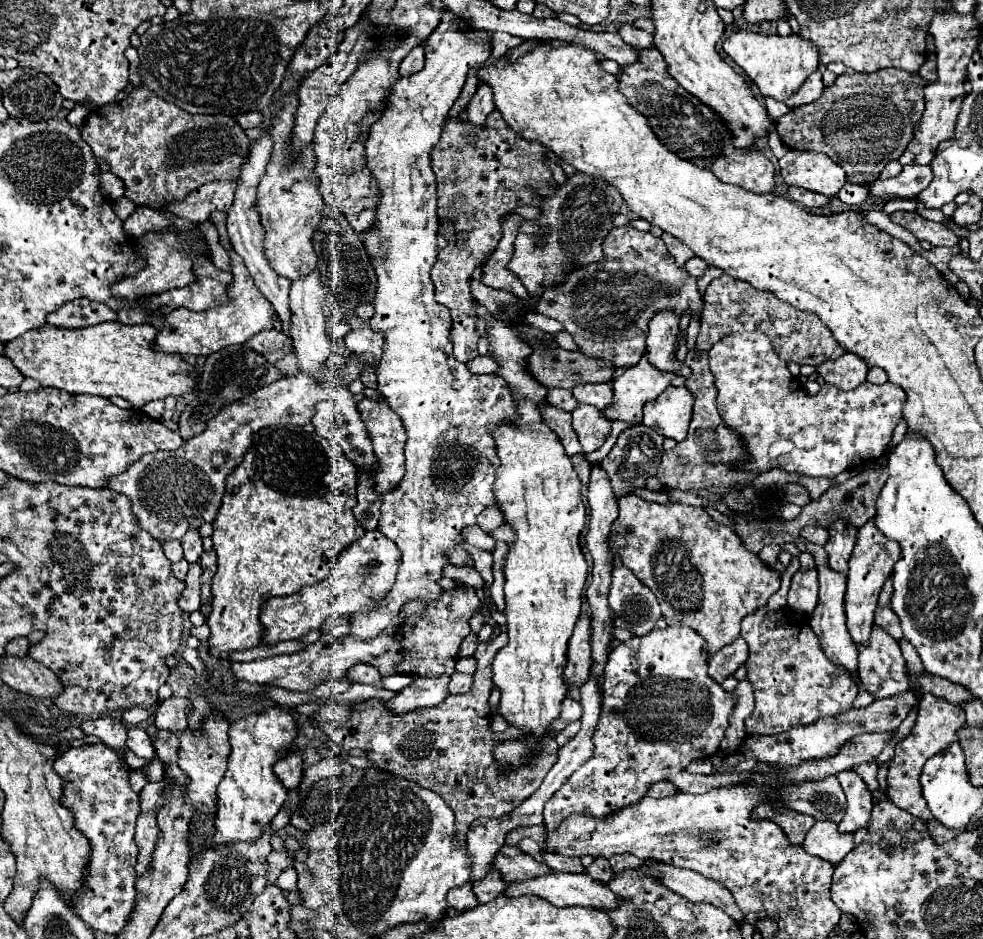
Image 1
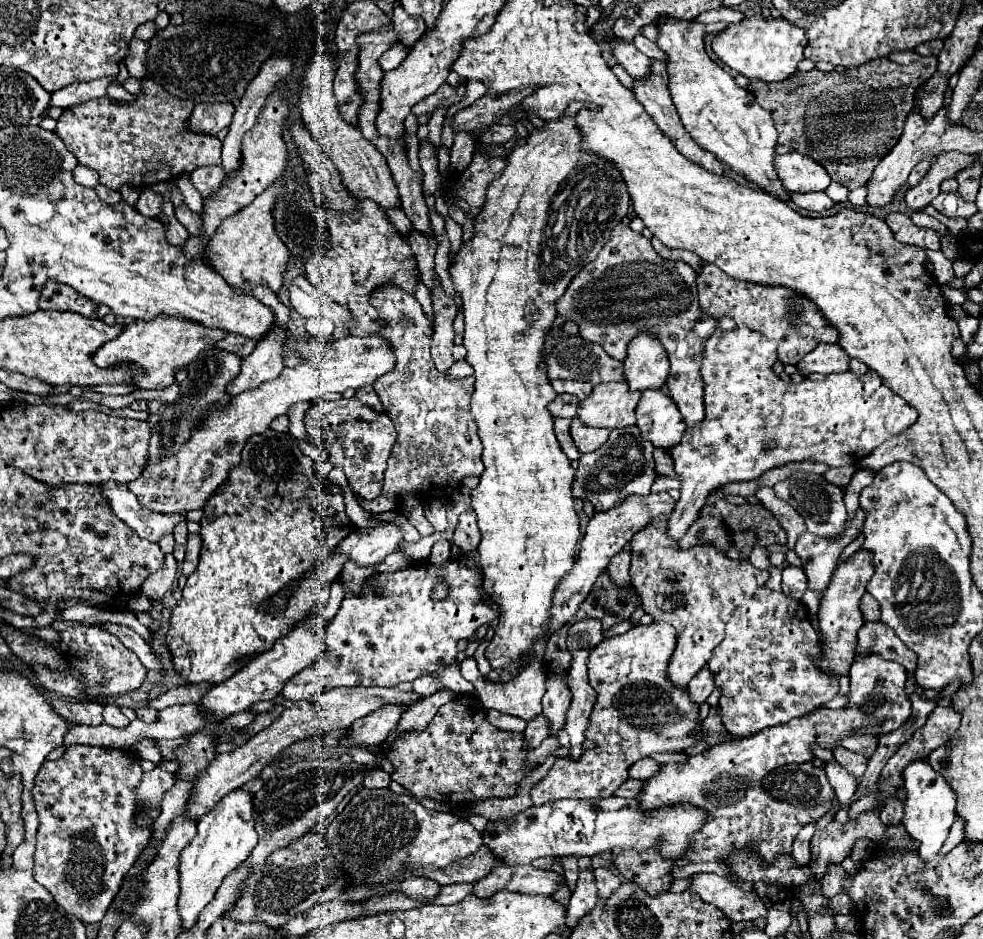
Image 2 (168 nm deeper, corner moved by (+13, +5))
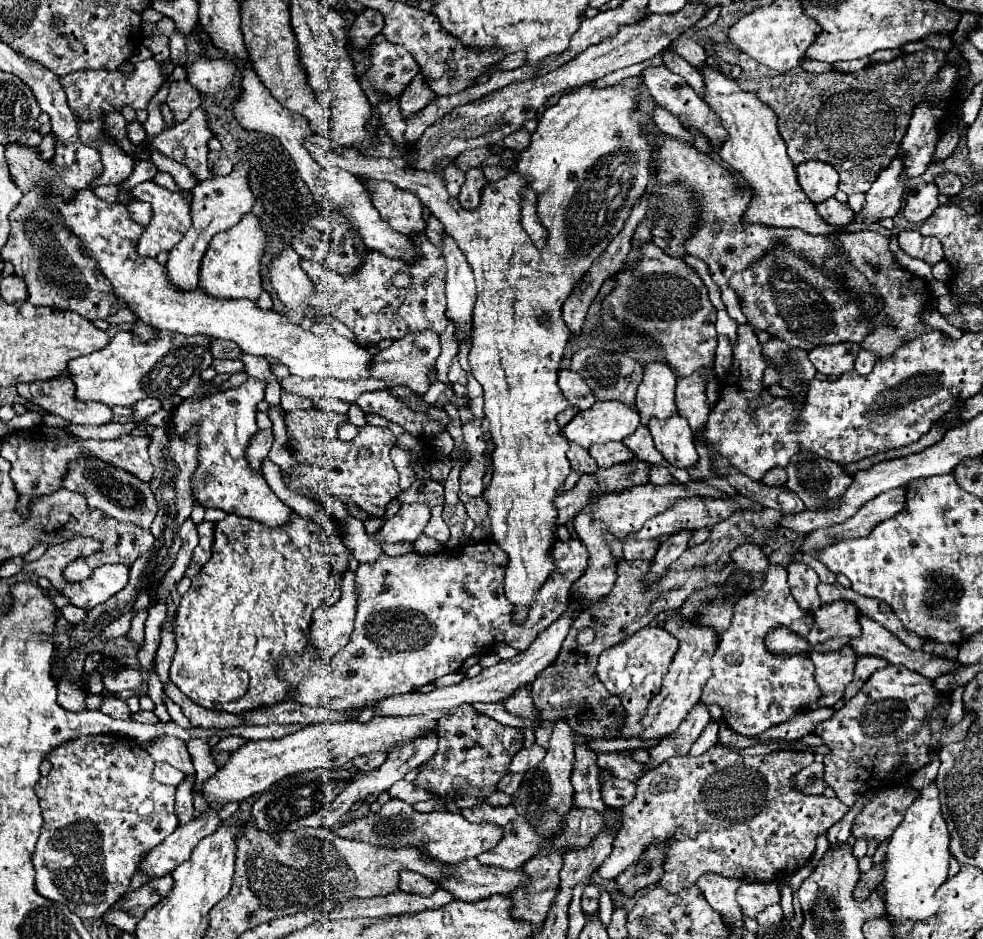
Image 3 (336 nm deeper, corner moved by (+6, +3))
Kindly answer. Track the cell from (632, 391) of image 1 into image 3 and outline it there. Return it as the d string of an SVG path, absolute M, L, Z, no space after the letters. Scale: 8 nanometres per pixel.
M596 400L590 410L578 412L574 420L562 430L562 434L582 448L588 448L594 442L624 440L626 436L634 434L638 426L640 416L632 406Z

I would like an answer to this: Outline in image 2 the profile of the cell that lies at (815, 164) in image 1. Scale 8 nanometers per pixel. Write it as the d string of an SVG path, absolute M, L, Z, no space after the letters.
M799 152L777 156L775 168L789 192L819 192L831 184L827 170L811 156Z

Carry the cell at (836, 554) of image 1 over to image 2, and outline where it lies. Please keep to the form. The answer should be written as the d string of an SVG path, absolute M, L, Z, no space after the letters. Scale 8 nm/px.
M795 472L783 482L773 486L777 496L791 504L807 524L807 530L817 536L837 536L843 530L843 524L847 520L847 510L843 504L843 488L835 486L825 480L823 474L813 474L813 472Z

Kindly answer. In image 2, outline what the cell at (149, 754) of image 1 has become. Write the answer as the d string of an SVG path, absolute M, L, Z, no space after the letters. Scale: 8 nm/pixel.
M105 704L103 718L105 718L105 722L107 722L109 726L117 726L117 728L123 728L123 726L129 724L129 720L121 714L119 706L115 706L115 704Z

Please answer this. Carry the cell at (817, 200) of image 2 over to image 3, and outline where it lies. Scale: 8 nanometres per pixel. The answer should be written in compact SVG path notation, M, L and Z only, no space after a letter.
M828 198L826 202L818 204L816 210L828 224L848 224L854 218L854 212L850 210L850 206L838 202L836 198Z

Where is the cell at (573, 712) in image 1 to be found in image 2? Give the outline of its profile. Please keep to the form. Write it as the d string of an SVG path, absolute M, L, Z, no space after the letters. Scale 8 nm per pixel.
M537 716L535 720L527 722L527 728L525 728L525 744L527 744L527 748L537 748L547 736L549 736L547 720L543 720L543 716Z

